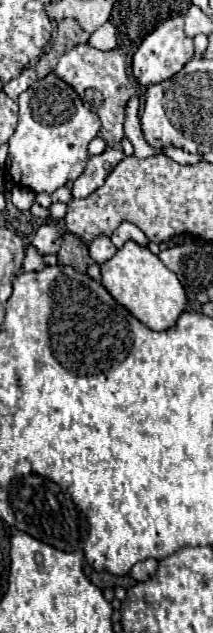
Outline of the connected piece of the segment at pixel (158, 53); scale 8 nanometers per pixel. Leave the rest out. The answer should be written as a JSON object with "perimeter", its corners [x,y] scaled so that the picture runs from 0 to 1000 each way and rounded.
{"perimeter":[[[808,25],[761,41],[742,41],[704,57],[685,57],[685,63],[648,73],[620,95],[620,111],[657,133],[704,136],[808,123],[836,111],[864,107],[873,98],[901,95],[901,88],[911,88],[911,70],[864,54],[864,25]]]}

